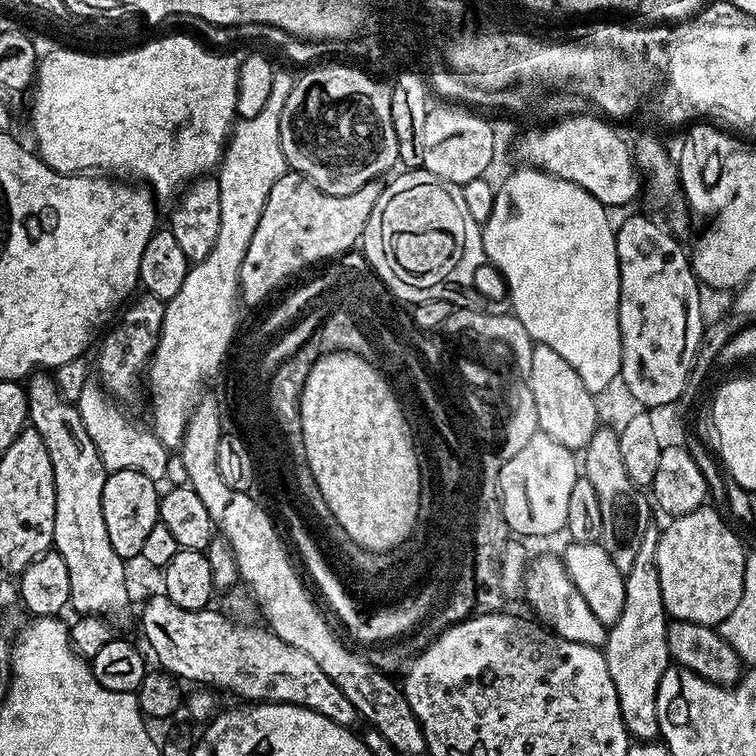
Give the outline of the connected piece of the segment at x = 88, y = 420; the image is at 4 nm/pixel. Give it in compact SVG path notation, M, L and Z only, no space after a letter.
M99 383L82 385L80 393L74 396L74 403L78 414L82 414L82 426L86 426L86 434L89 434L90 440L94 442L105 469L109 472L138 470L156 483L165 479L170 450L149 429L140 430L120 409L123 407L109 396Z

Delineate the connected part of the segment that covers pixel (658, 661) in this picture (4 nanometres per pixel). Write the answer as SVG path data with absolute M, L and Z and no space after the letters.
M650 526L642 538L642 546L634 558L634 566L624 573L624 613L618 622L608 628L608 639L602 651L606 662L610 666L610 678L614 678L614 690L618 690L618 706L622 710L622 722L626 726L629 737L636 742L652 742L660 736L658 726L658 686L662 682L662 674L670 666L668 655L668 626L670 617L664 610L662 602L662 586L658 582L658 566L656 565L656 551L661 529Z

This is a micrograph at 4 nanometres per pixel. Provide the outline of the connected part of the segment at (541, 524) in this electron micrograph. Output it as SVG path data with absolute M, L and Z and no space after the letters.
M538 431L518 454L503 461L499 478L500 505L508 523L509 533L520 538L552 536L566 528L566 509L570 493L578 479L578 456L573 449L554 442Z

